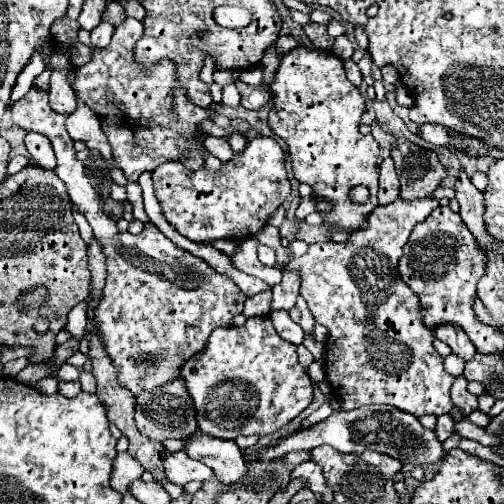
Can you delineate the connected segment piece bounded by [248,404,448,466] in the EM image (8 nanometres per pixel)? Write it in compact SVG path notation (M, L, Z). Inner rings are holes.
M374 404L374 406L360 406L348 412L334 410L326 420L308 428L298 428L296 432L290 432L278 438L276 446L256 448L254 454L248 456L248 462L268 462L274 458L282 458L288 452L312 450L322 444L328 444L342 454L362 454L362 452L372 450L372 452L392 456L400 462L410 462L414 466L416 464L440 464L448 456L448 452L444 450L444 444L436 436L436 430L424 428L414 414L408 414L388 404Z

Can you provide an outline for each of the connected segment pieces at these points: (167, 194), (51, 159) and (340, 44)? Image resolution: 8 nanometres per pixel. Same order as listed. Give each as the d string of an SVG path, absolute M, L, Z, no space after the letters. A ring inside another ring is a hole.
M268 136L248 140L244 152L234 154L234 158L224 162L218 172L212 172L206 166L194 172L186 164L166 162L152 172L152 180L166 220L186 238L208 244L254 236L268 224L272 212L282 206L292 192L284 150Z
M28 132L26 148L28 148L32 160L36 162L36 166L40 166L44 170L54 170L56 156L52 152L52 144L48 144L48 140L44 136L40 136L38 132Z
M338 36L338 38L334 40L332 54L338 56L338 58L342 58L342 60L348 60L348 58L352 58L354 48L352 48L352 44L350 44L350 40L348 40L346 36Z

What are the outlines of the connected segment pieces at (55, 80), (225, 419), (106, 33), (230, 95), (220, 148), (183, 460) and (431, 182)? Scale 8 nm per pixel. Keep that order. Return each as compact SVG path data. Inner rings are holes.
M66 66L64 70L52 72L49 102L52 104L52 108L56 108L56 112L74 112L74 108L76 108L76 94L66 80L66 72L72 68L74 66Z
M254 316L248 318L244 326L232 326L232 328L216 328L204 352L198 356L192 356L188 364L184 364L184 376L188 392L192 392L192 400L196 404L196 416L200 430L208 436L222 438L222 440L234 440L236 436L252 436L252 434L272 434L280 430L284 424L288 424L292 418L296 418L304 408L312 402L312 382L308 372L300 366L296 346L282 340L274 324L268 316Z
M100 22L94 30L92 30L92 44L96 48L106 48L112 40L112 34L114 34L114 26L112 24L106 24L106 22Z
M234 84L224 86L224 90L222 90L222 104L224 106L238 106L240 104L240 94L238 94Z
M204 134L202 144L204 144L204 148L206 148L210 154L214 154L216 158L220 158L220 162L232 158L232 148L230 148L230 144L228 144L226 140L222 140L222 138L206 136L206 134Z
M186 452L168 454L168 464L164 466L168 472L168 480L174 484L186 484L190 480L210 480L216 476L212 468L200 464L200 460L190 458Z
M404 138L396 142L392 156L400 178L402 200L430 196L446 176L446 168L440 164L438 154L434 150L420 148Z

